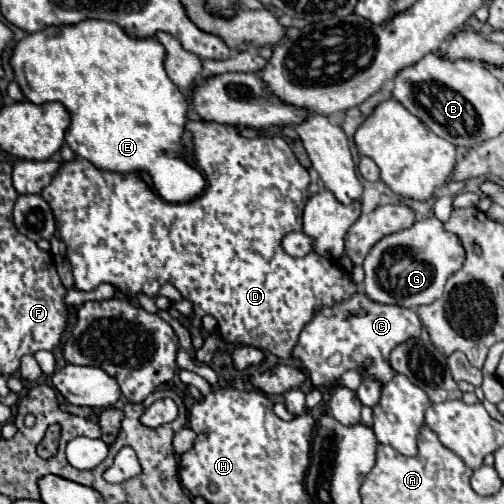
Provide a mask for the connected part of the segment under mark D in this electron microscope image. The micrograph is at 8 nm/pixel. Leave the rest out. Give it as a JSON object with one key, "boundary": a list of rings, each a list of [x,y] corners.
{"boundary":[[[189,120],[193,132],[195,164],[207,178],[207,188],[195,200],[171,204],[147,188],[137,174],[117,174],[95,168],[85,158],[63,162],[57,176],[41,196],[51,204],[59,236],[69,250],[83,250],[83,256],[69,256],[77,290],[93,290],[107,282],[127,294],[131,304],[139,308],[139,294],[153,298],[158,286],[171,282],[187,300],[193,302],[195,326],[205,314],[217,318],[223,338],[231,344],[249,344],[267,350],[279,358],[289,358],[301,328],[311,320],[315,308],[337,304],[351,298],[359,288],[347,272],[323,256],[287,256],[281,240],[287,232],[301,230],[301,214],[305,204],[303,190],[309,188],[309,172],[297,162],[295,154],[281,136],[243,138],[237,128],[215,122]]]}

